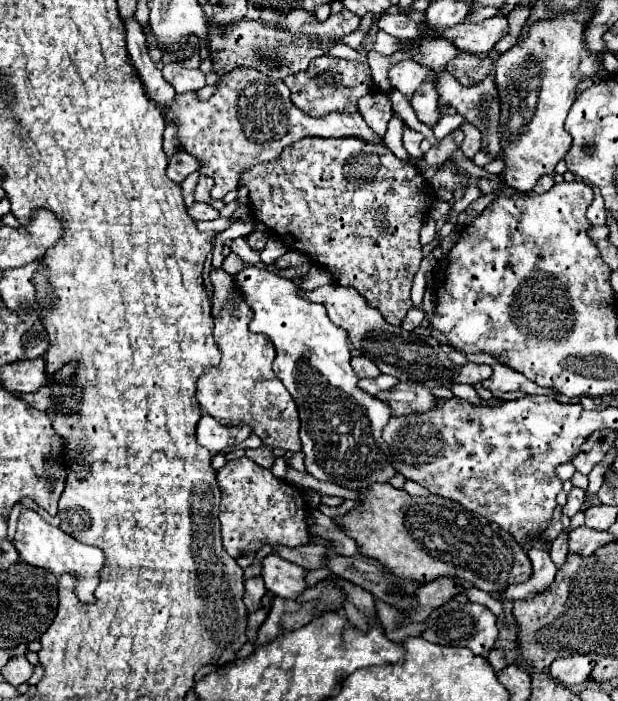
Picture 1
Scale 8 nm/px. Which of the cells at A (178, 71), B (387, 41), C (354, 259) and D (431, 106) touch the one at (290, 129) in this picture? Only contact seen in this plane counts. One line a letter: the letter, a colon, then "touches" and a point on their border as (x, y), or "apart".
A: touches (186, 91)
B: apart
C: touches (299, 140)
D: apart

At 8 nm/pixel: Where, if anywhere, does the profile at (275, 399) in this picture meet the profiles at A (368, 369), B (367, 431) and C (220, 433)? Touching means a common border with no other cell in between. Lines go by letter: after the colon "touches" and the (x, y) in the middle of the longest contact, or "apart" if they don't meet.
A: apart
B: touches (273, 358)
C: touches (227, 426)

